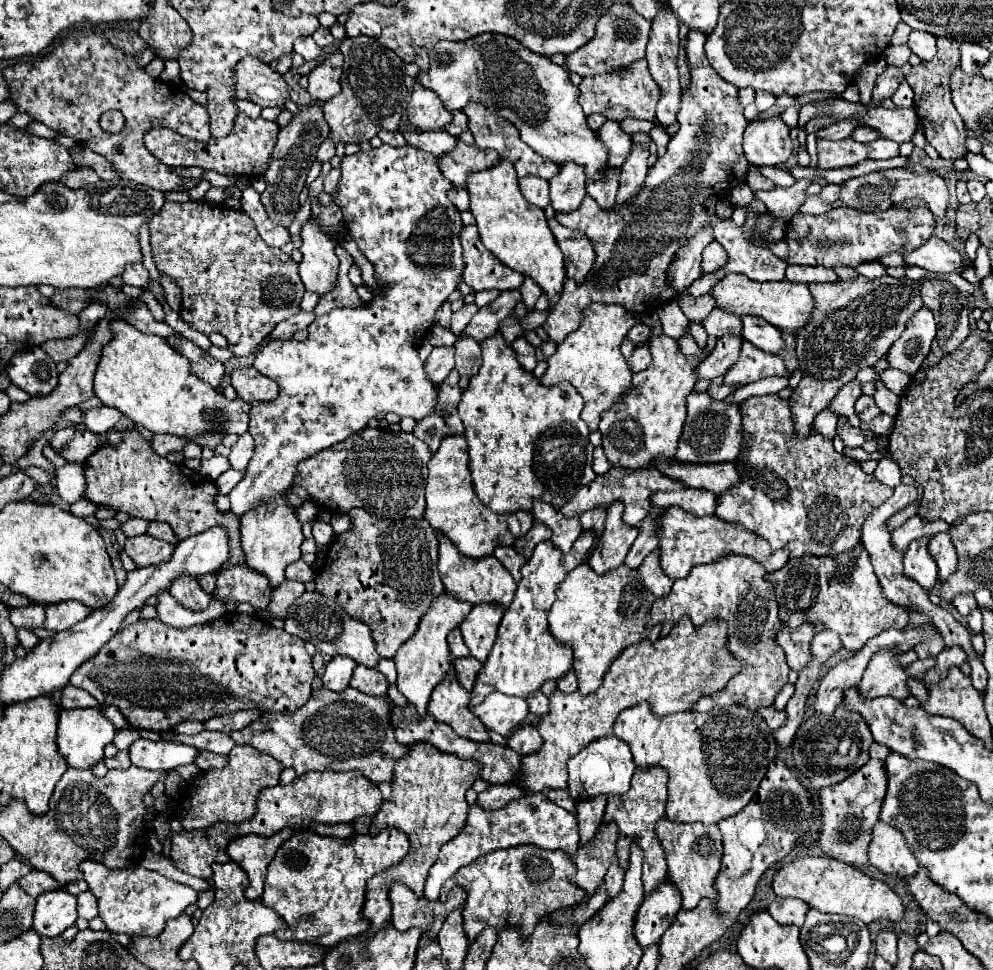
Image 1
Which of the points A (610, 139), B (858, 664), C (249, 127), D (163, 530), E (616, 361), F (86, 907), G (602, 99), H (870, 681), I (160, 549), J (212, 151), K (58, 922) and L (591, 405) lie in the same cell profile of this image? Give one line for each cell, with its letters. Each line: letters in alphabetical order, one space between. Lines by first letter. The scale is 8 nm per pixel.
A
B
C J
D
E L
F
G
H
I
K

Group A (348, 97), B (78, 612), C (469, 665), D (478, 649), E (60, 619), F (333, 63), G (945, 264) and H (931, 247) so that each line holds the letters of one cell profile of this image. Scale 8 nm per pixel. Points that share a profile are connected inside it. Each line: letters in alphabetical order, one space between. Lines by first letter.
A
B E
C
D
F
G H

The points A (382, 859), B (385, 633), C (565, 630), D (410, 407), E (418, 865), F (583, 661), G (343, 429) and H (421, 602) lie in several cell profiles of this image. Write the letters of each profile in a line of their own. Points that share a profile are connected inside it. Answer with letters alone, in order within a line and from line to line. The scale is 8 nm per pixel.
A
B H
C F
D G
E

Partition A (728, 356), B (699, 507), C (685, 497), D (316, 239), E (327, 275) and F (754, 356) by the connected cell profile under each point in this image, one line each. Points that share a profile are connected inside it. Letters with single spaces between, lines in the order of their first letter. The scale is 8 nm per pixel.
A
B C
D E
F

